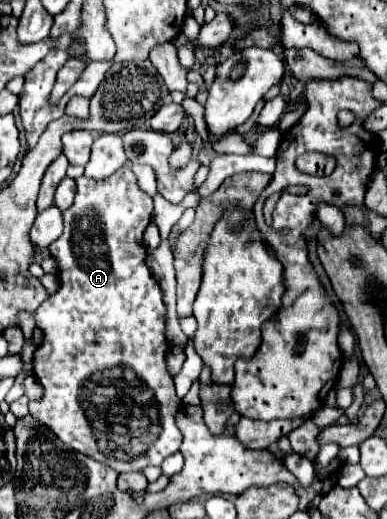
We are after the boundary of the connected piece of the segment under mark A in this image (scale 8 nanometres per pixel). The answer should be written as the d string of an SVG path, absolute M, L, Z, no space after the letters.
M130 165L120 167L108 179L96 181L96 179L80 177L76 183L78 183L78 191L76 191L74 205L64 213L64 233L48 247L50 253L58 259L60 289L56 291L56 295L48 297L38 307L38 311L34 313L36 325L44 331L44 341L36 349L36 357L34 357L34 375L44 385L44 397L40 401L30 401L30 413L32 413L32 417L36 421L40 421L48 429L52 429L56 433L56 437L62 443L66 443L68 447L72 447L74 451L80 451L80 453L84 453L84 455L88 455L88 457L112 467L118 473L144 471L148 465L160 465L168 455L176 453L180 449L180 443L182 443L182 433L180 433L180 429L174 423L176 413L182 407L182 401L176 397L172 377L166 371L168 339L166 339L166 327L164 327L164 321L166 321L164 295L162 295L162 289L160 289L158 281L152 277L152 273L150 273L150 269L146 265L146 247L142 247L142 233L144 233L146 225L152 221L154 205L152 205L152 197L138 187L136 175L132 173Z

